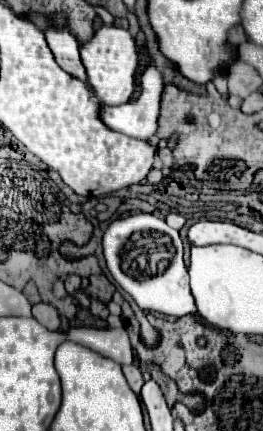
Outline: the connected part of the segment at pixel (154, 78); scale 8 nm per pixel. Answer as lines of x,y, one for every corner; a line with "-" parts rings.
150,64
150,74
144,72
140,82
142,82
142,94
138,96
138,100
120,106
102,106
100,118
110,130
140,140
148,140
156,132
160,94
164,82
162,82
162,74
152,64

